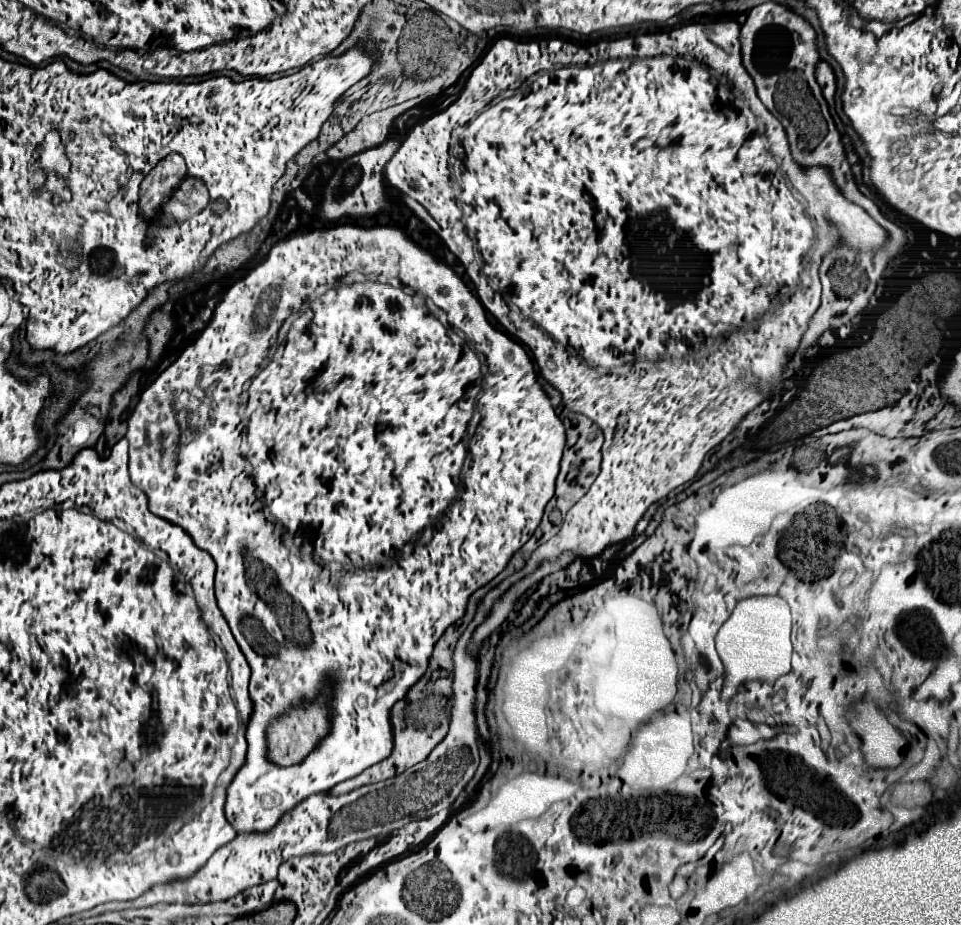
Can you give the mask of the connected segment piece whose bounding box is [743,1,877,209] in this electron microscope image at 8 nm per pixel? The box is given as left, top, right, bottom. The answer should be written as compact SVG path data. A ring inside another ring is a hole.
M767 1L751 9L743 23L743 63L755 79L761 101L783 123L791 141L793 157L805 167L817 163L833 167L835 179L853 201L859 201L865 209L877 207L877 203L867 199L853 181L841 135L829 113L821 85L815 79L815 67L819 61L821 49L817 45L817 33L805 17L777 1Z

